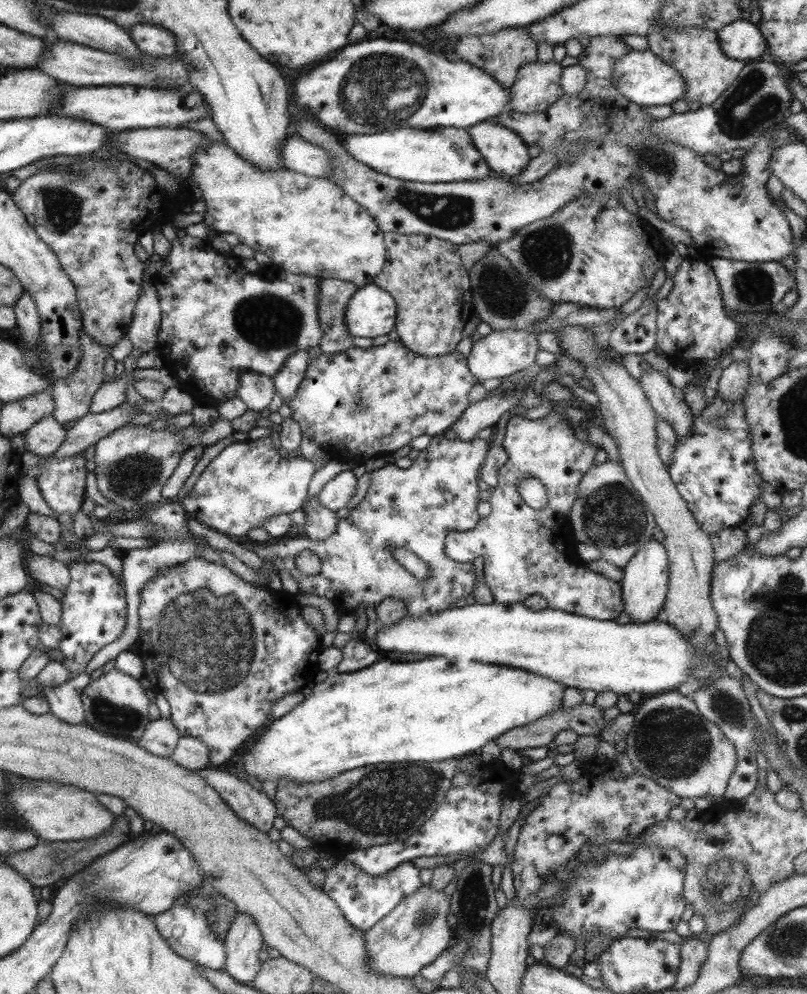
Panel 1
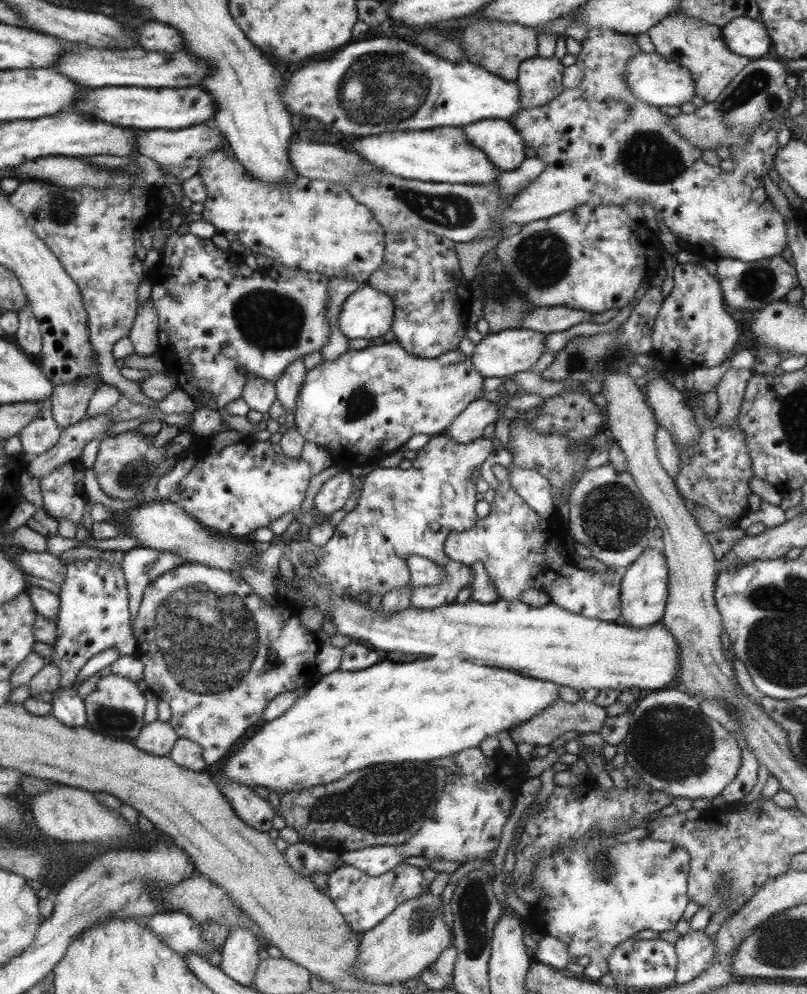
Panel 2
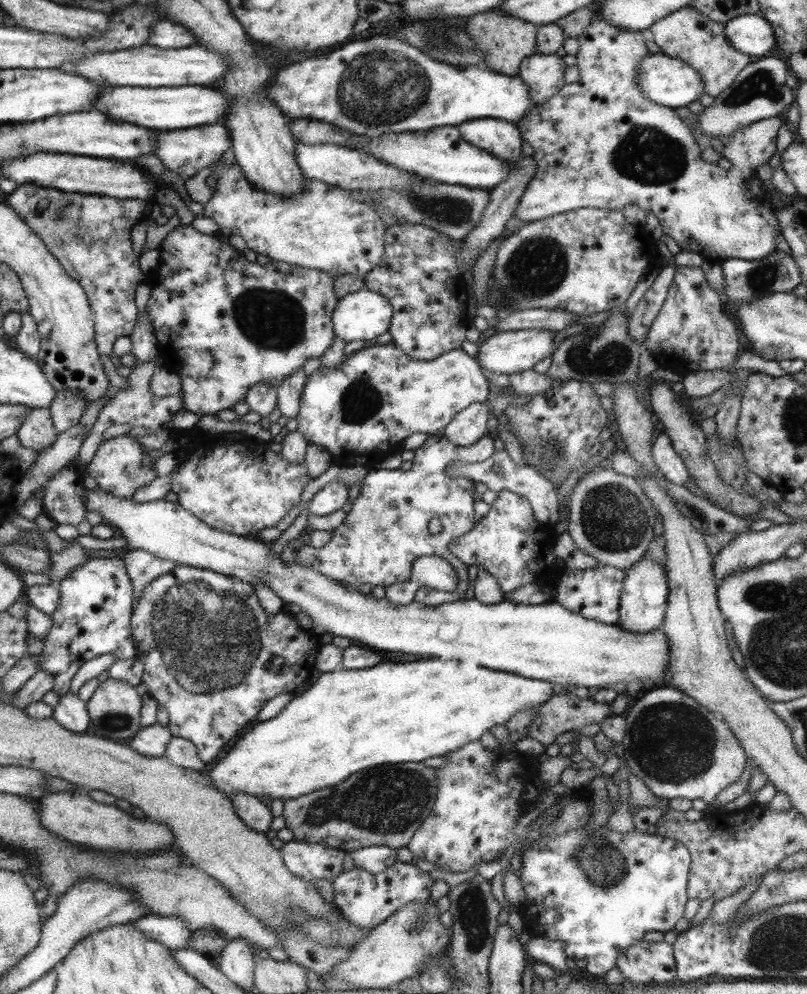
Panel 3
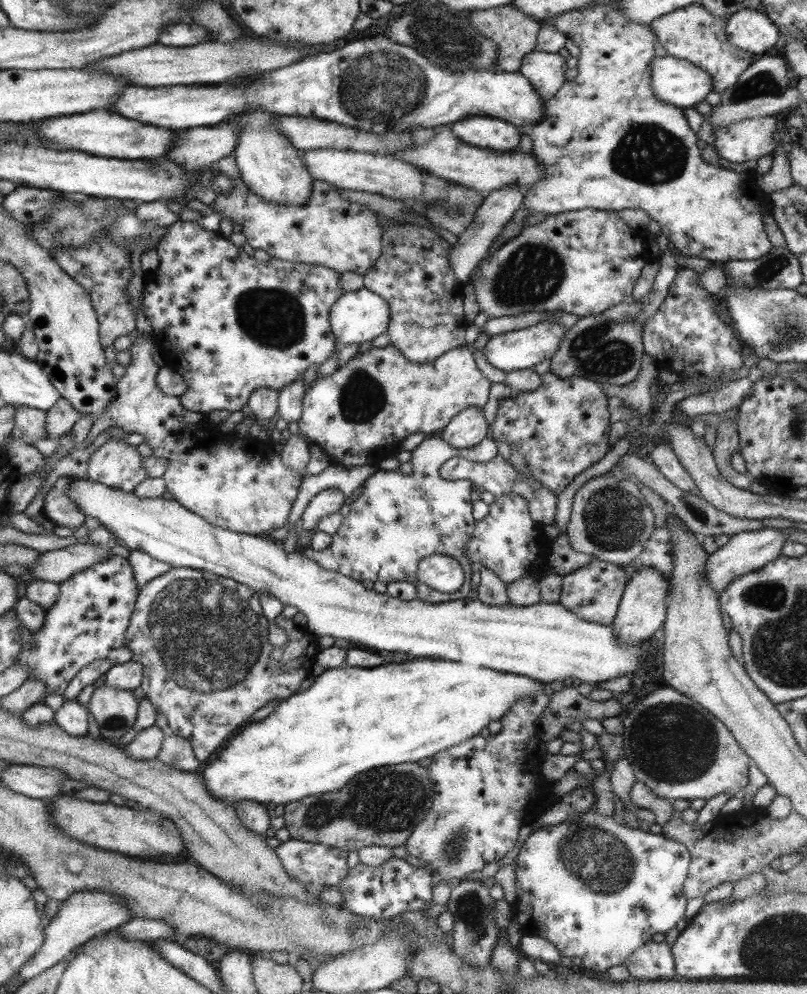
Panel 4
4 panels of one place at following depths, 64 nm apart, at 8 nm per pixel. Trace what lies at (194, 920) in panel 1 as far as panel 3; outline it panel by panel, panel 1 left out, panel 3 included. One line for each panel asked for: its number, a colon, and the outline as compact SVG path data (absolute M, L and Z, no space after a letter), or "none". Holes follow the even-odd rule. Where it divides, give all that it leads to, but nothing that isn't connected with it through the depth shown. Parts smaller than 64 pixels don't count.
2: M165 912L155 914L143 920L145 928L169 950L175 950L177 956L185 956L187 952L197 954L211 966L219 966L219 952L207 946L201 940L201 926L193 926L191 920L181 912Z
3: M143 916L137 922L131 922L131 928L143 934L147 940L161 944L169 950L185 950L191 932L185 928L181 920L175 918L159 918L159 916Z

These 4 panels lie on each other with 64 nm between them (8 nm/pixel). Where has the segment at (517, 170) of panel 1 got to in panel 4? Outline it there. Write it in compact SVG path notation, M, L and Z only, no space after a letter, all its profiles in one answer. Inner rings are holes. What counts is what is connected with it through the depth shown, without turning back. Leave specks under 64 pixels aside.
M467 116L443 128L451 130L467 146L489 148L499 152L517 150L521 140L521 132L517 126L491 116Z

